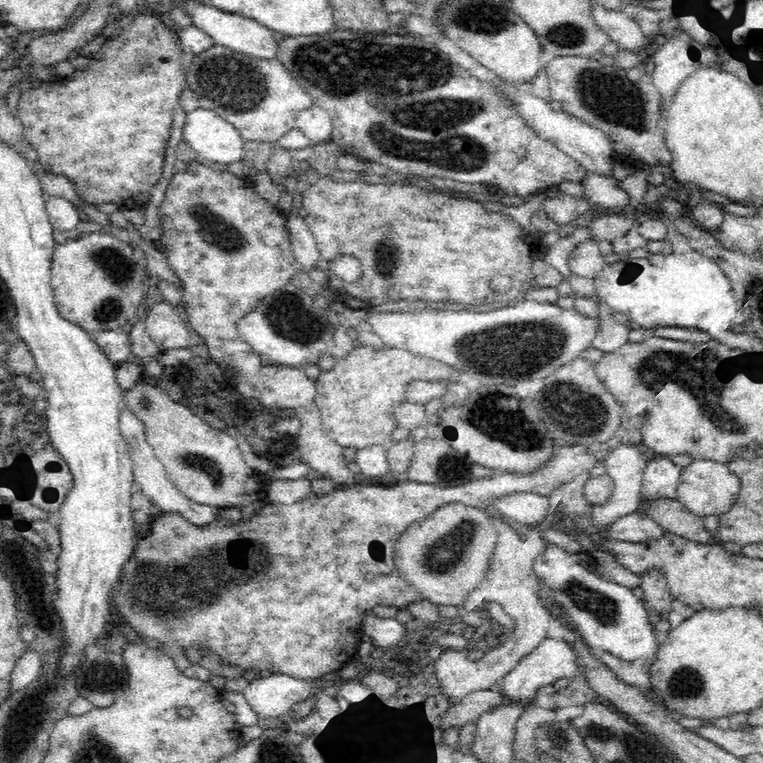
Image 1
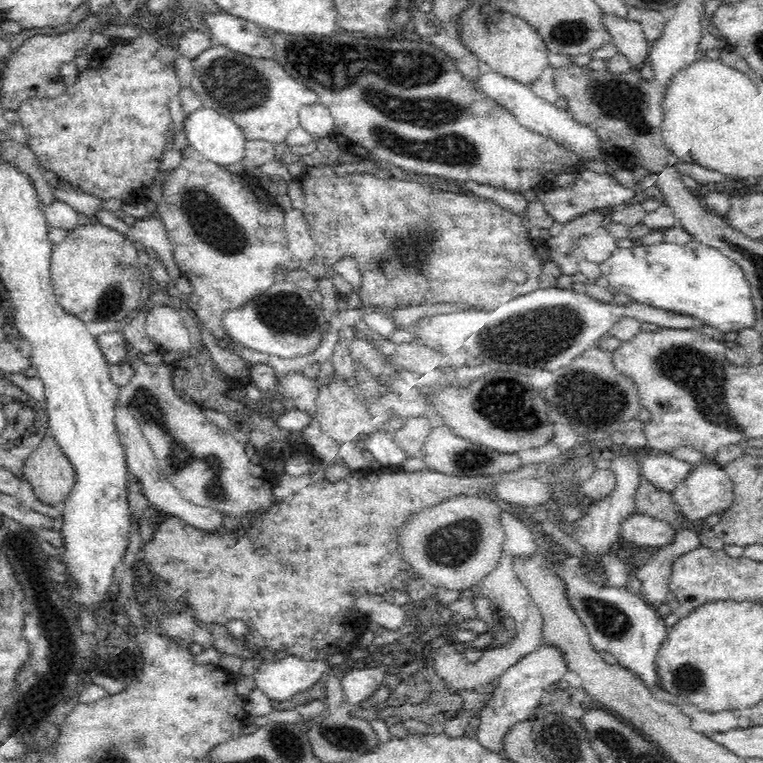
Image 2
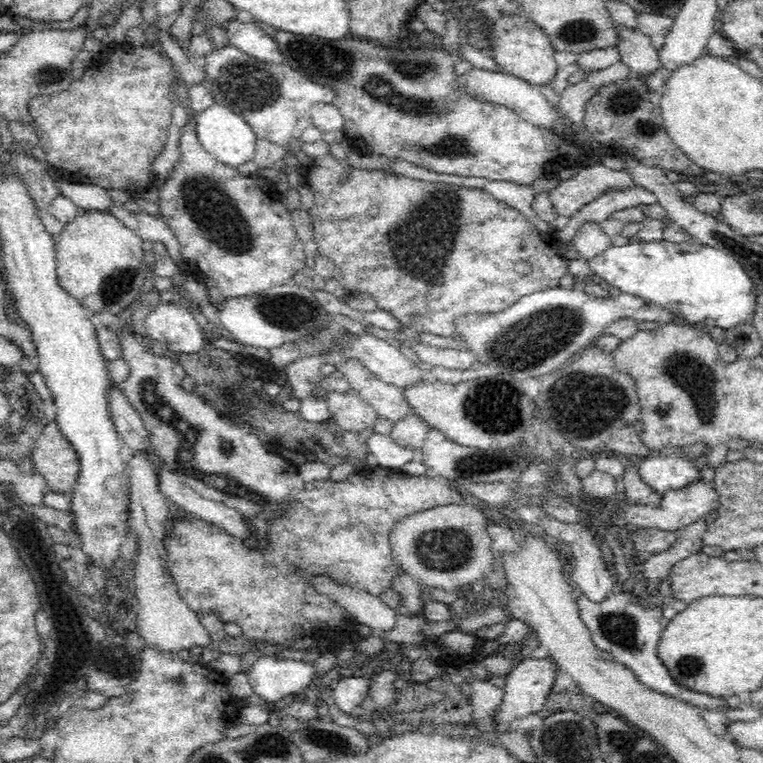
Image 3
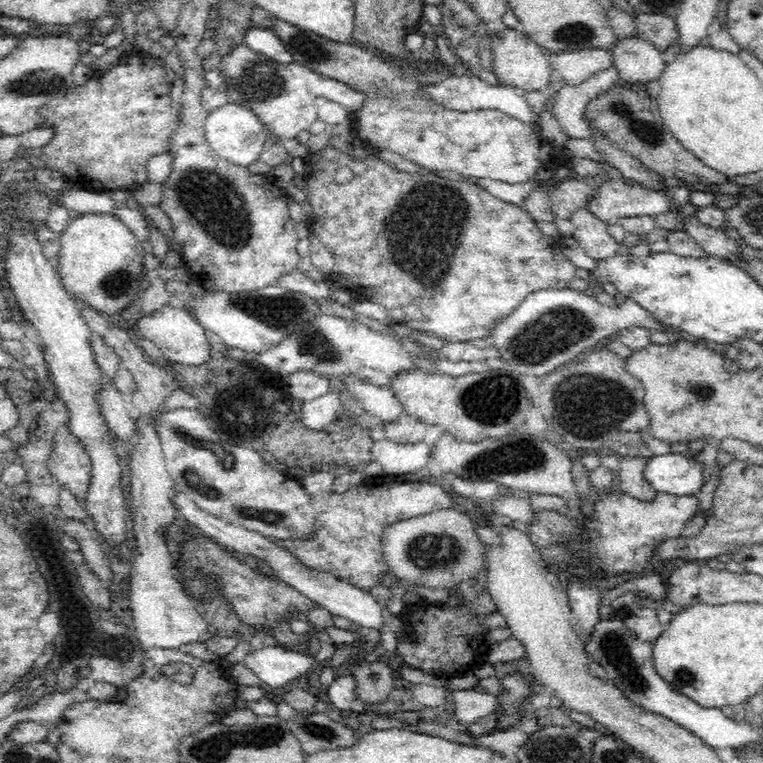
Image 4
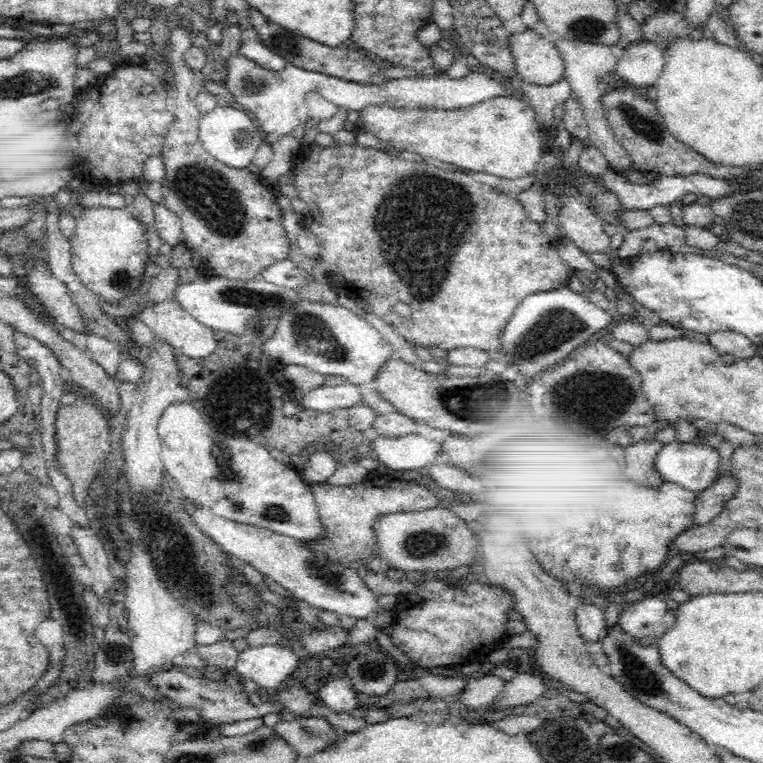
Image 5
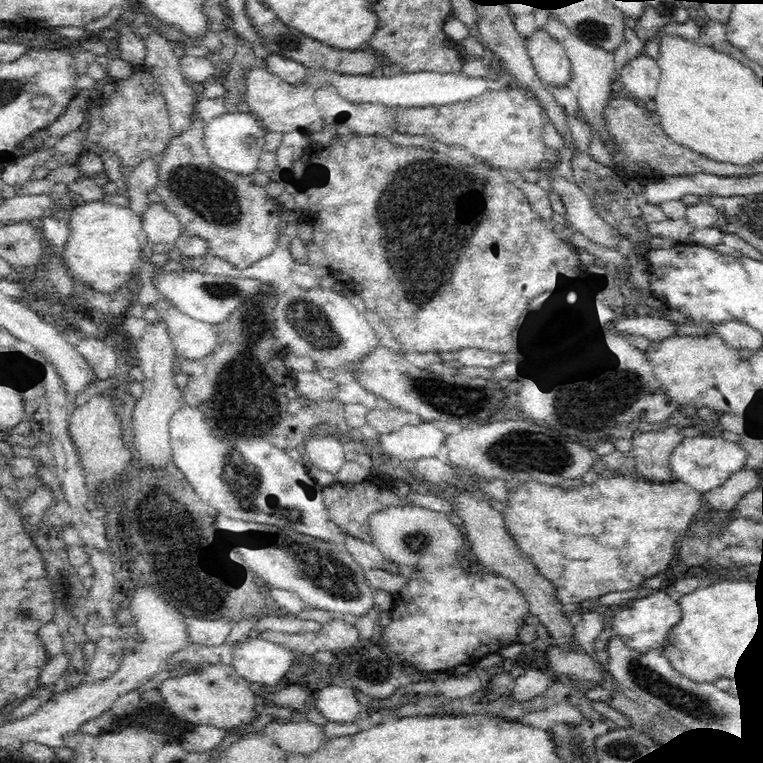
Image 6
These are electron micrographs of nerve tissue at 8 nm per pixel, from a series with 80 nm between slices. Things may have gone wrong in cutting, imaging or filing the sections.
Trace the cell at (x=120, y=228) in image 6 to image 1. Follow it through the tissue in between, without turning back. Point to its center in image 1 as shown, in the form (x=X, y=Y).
(x=94, y=283)

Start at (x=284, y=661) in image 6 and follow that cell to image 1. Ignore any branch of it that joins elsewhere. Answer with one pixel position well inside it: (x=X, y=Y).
(x=273, y=697)

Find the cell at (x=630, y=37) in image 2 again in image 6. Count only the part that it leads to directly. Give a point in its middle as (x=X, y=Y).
(x=641, y=78)

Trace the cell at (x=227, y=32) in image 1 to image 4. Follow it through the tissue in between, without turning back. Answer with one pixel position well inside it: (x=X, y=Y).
(x=261, y=40)

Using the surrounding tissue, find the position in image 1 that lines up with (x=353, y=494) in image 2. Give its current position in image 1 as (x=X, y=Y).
(x=341, y=506)

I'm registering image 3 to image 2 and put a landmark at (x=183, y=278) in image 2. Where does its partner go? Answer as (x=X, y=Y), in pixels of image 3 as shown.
(x=189, y=275)

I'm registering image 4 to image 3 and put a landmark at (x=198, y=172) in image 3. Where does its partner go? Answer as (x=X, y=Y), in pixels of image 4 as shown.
(x=201, y=170)

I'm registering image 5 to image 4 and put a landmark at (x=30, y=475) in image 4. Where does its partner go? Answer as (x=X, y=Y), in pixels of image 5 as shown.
(x=25, y=468)

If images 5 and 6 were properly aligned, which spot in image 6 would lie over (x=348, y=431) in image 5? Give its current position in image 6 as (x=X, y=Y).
(x=348, y=426)

